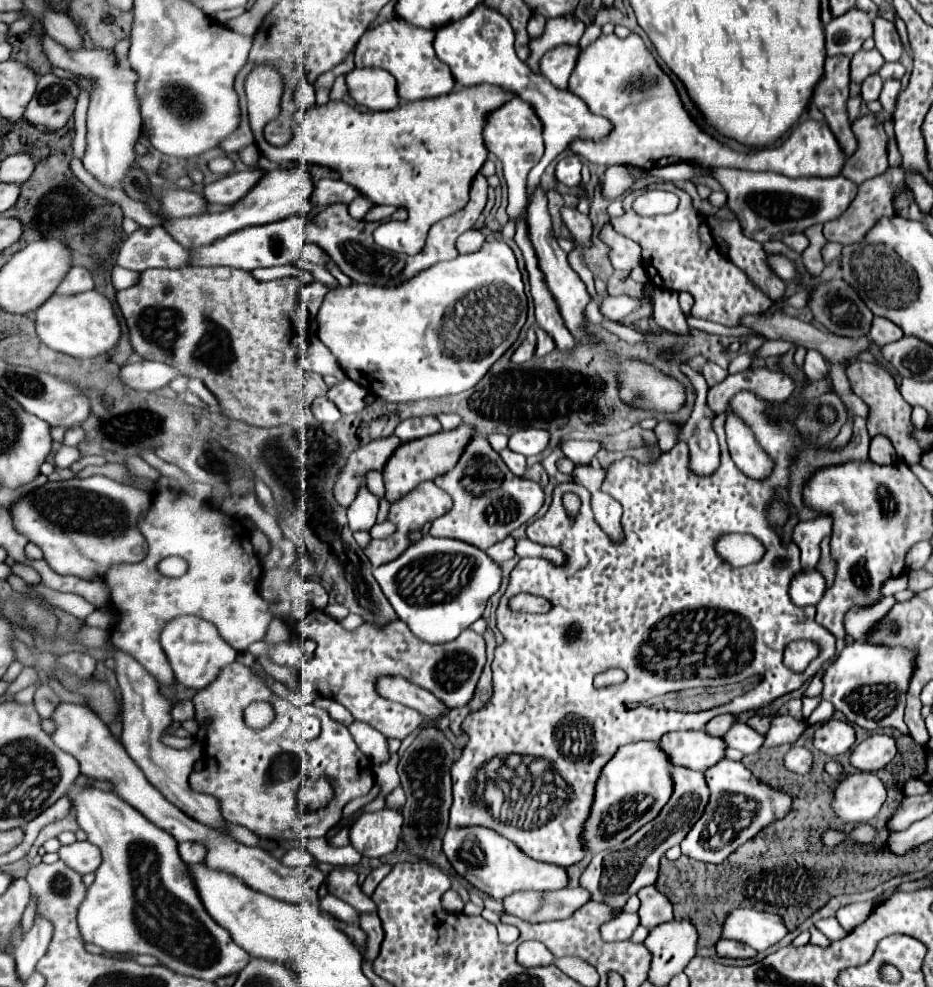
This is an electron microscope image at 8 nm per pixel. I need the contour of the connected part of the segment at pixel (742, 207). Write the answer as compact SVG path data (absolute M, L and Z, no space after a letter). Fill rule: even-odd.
M690 163L694 169L708 171L726 191L728 207L738 217L742 233L748 239L766 243L782 239L786 233L806 231L812 225L838 219L854 201L858 185L844 175L836 177L798 177L790 179L772 171L746 171L734 167L704 167Z

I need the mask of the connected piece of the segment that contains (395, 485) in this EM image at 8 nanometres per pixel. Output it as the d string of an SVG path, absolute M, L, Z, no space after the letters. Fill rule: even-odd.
M462 423L462 425L458 425L456 429L450 429L450 431L440 431L440 433L428 435L428 437L420 437L420 439L400 443L400 447L396 447L392 457L384 465L386 499L392 503L392 501L400 499L404 493L412 491L412 487L416 487L420 481L434 479L434 477L450 471L456 465L456 461L460 459L460 455L464 453L468 441L472 441L474 435L476 435L476 427Z

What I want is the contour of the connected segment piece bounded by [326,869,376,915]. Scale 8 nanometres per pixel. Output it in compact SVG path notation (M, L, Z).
M336 869L326 877L328 891L334 893L338 899L346 901L348 905L352 905L360 915L376 913L374 901L360 889L360 885L356 883L356 877L358 875L350 869Z

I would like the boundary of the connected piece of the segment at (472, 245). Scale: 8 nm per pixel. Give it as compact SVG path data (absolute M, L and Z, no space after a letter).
M470 229L470 231L462 233L462 235L456 239L456 249L458 249L460 255L464 255L464 253L472 253L472 251L480 249L484 241L486 241L486 235L484 235L482 231L478 231L478 229Z

